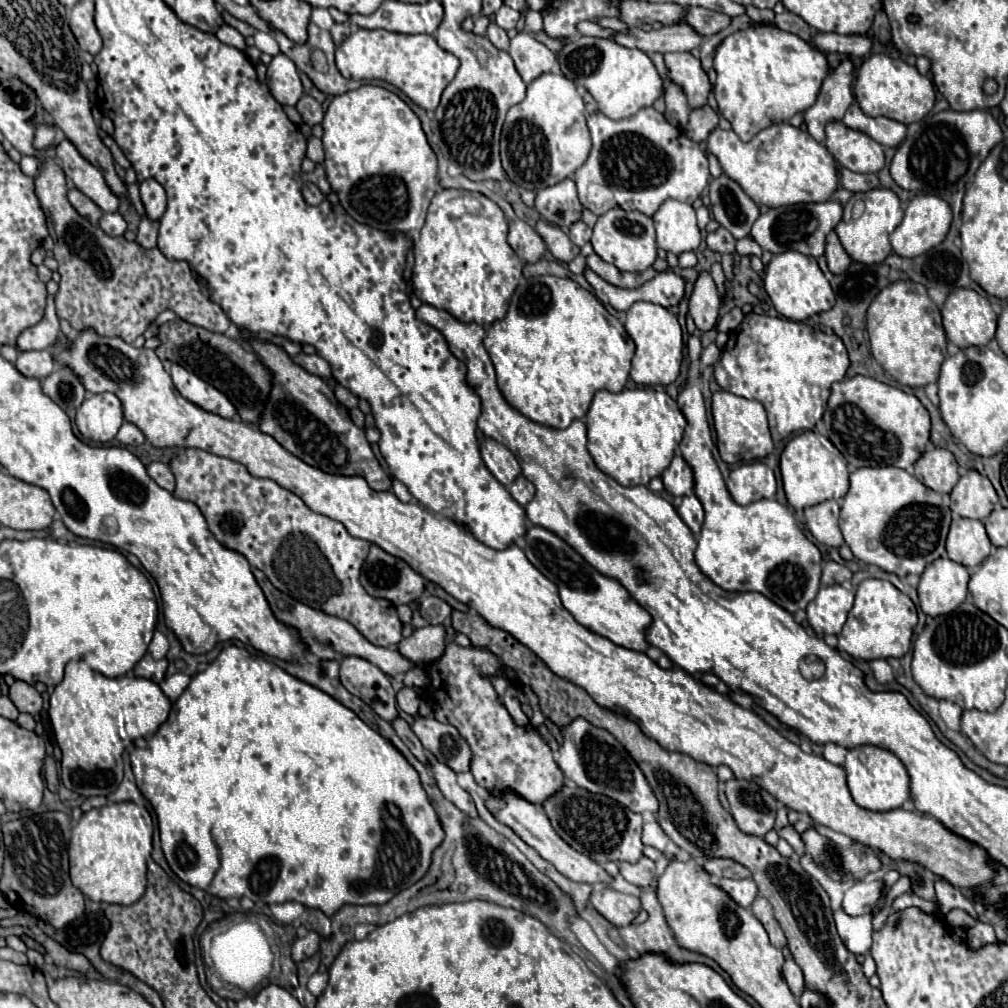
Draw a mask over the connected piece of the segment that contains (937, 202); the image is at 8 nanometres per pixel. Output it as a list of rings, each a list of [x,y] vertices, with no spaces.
[[[917,194],[909,202],[909,206],[905,208],[903,222],[891,234],[893,252],[897,256],[903,256],[903,258],[915,258],[923,252],[939,246],[945,240],[945,236],[949,232],[949,226],[951,226],[951,208],[949,208],[949,204],[943,198],[933,196],[933,194]]]

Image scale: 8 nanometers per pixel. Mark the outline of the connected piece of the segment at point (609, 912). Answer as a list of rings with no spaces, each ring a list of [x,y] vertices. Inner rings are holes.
[[[611,886],[595,888],[591,894],[591,904],[615,926],[631,924],[641,912],[641,900],[637,896],[617,892]]]

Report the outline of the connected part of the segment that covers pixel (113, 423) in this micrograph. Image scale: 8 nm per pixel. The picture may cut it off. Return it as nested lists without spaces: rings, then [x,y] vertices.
[[[89,394],[75,416],[79,432],[93,442],[109,442],[123,424],[121,400],[111,394]]]

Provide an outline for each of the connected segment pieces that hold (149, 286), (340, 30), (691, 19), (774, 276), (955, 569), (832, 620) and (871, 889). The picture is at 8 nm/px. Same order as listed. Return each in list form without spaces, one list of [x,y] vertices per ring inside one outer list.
[[[51,156],[41,158],[41,170],[35,176],[35,192],[43,212],[49,214],[49,220],[57,238],[57,246],[53,248],[55,260],[59,262],[59,274],[61,274],[59,292],[55,296],[57,316],[67,320],[77,332],[91,328],[99,336],[119,336],[131,344],[137,336],[141,336],[147,330],[147,326],[163,310],[173,310],[181,320],[211,332],[225,332],[229,328],[231,324],[229,318],[195,282],[191,274],[191,266],[187,262],[169,260],[163,256],[163,252],[159,252],[159,248],[145,250],[135,242],[127,242],[123,236],[111,238],[101,228],[95,228],[93,224],[89,224],[89,220],[83,220],[83,216],[79,216],[67,200],[67,180],[55,158]]]
[[[335,24],[335,26],[331,28],[331,36],[333,36],[335,44],[343,44],[343,40],[345,40],[349,34],[351,34],[349,24]]]
[[[687,8],[687,16],[683,16],[681,22],[695,28],[699,36],[713,36],[729,26],[729,16],[705,8]]]
[[[783,252],[773,256],[769,264],[761,264],[761,260],[753,256],[751,266],[761,276],[765,292],[771,298],[775,310],[789,320],[797,320],[797,322],[807,320],[813,314],[831,310],[835,304],[835,294],[831,290],[831,284],[823,276],[813,256],[805,256],[799,252]]]
[[[949,558],[931,562],[921,574],[917,586],[921,610],[927,616],[941,616],[953,612],[967,596],[969,572],[965,566],[955,564]]]
[[[839,584],[821,586],[819,594],[807,606],[807,622],[817,636],[839,634],[849,610],[853,608],[853,592]]]
[[[873,880],[873,882],[855,882],[851,888],[847,888],[845,898],[843,898],[843,910],[849,916],[859,916],[859,914],[869,914],[873,906],[879,902],[883,894],[883,880]]]

